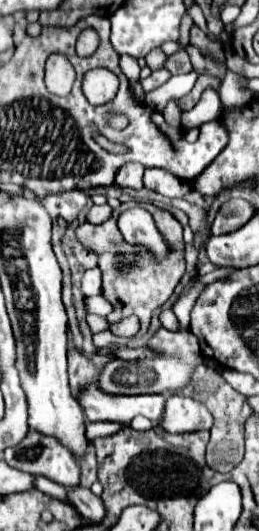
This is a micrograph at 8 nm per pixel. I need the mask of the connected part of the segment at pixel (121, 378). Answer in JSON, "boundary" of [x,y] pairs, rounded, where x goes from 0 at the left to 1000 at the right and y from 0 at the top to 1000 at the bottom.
{"boundary":[[[618,618],[610,629],[571,644],[571,652],[625,663],[633,670],[587,674],[587,678],[494,678],[494,682],[440,674],[371,708],[378,731],[409,742],[494,742],[494,746],[510,746],[510,742],[641,742],[641,738],[672,738],[703,727],[718,727],[741,697],[780,682],[764,637],[734,621],[649,625],[641,618]]]}

